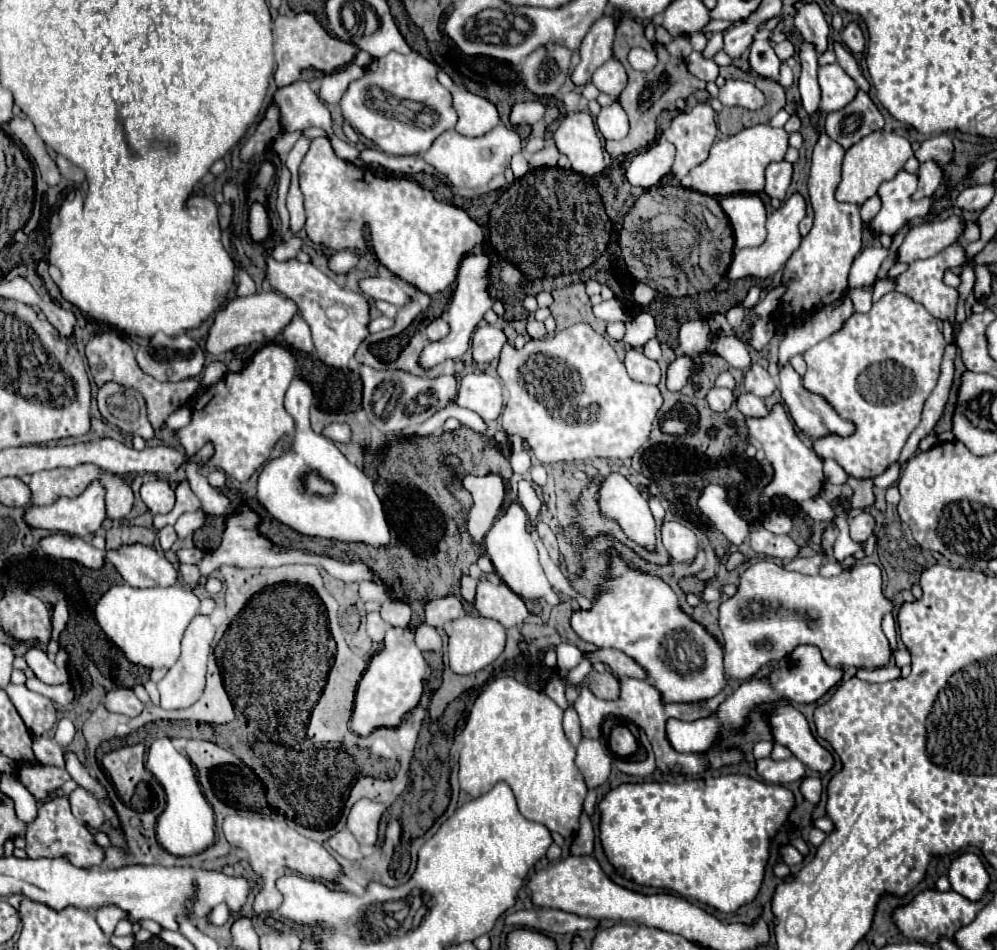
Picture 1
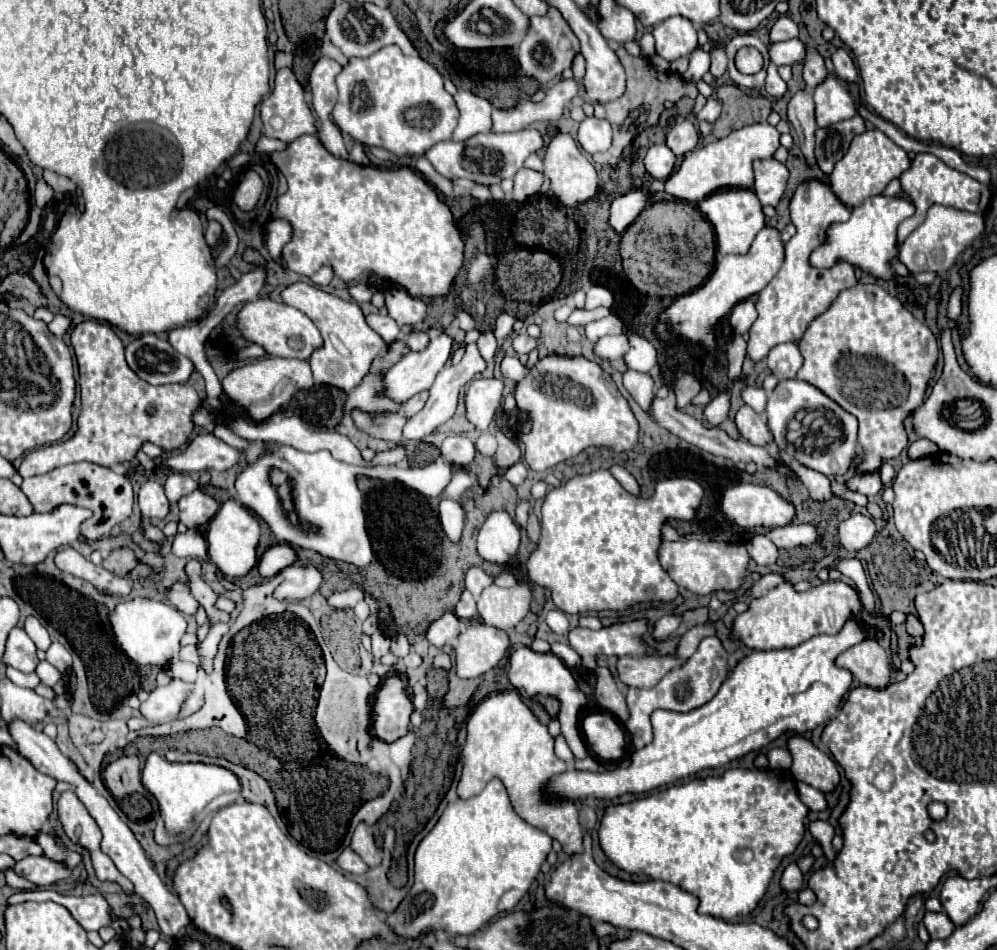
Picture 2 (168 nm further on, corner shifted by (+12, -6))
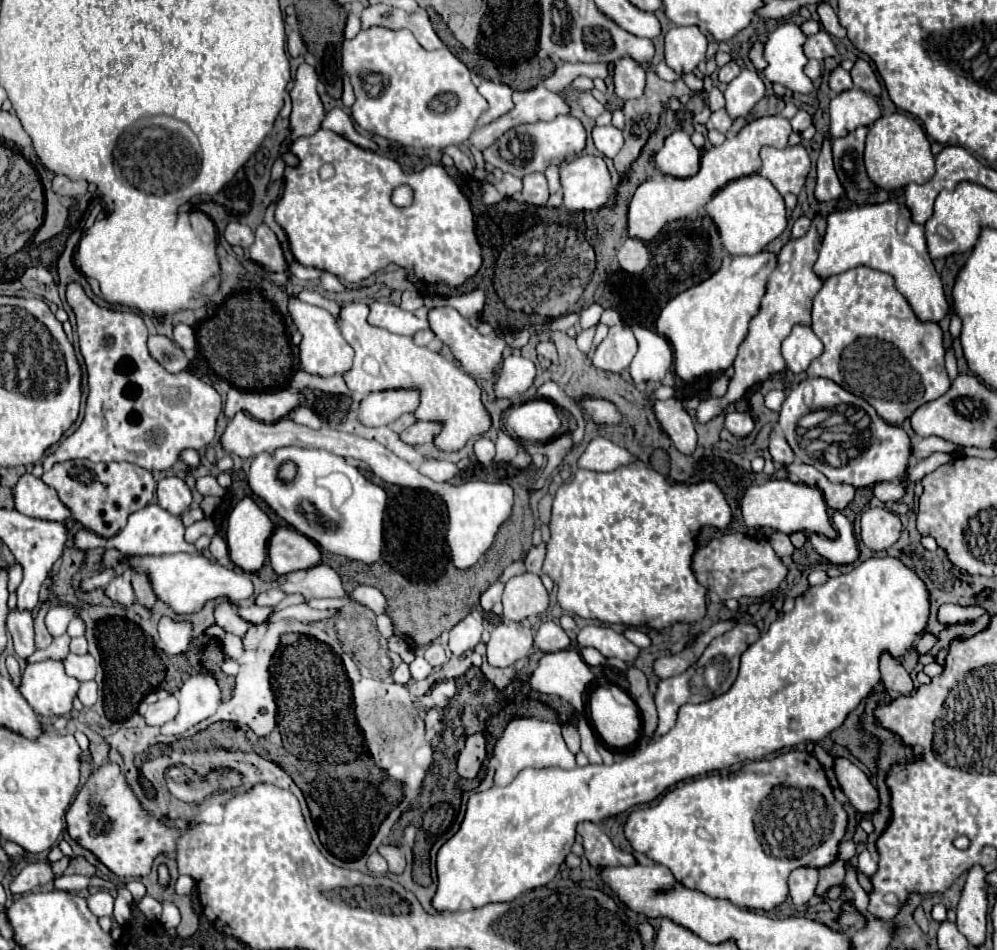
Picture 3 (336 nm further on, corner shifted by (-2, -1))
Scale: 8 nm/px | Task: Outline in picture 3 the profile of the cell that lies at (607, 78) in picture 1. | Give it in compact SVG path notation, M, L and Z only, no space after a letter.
M620 58L612 64L612 82L618 98L640 98L644 92L644 68L632 58Z

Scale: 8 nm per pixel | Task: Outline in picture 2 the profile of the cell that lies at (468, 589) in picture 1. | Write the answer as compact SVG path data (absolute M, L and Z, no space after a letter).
M466 589L466 591L462 593L458 605L456 605L456 615L462 617L462 619L470 619L470 617L474 617L476 613L478 613L478 611L476 611L476 601L474 601L472 593Z

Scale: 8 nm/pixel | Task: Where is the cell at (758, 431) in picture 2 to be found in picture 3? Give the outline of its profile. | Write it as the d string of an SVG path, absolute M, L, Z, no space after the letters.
M776 430L770 432L770 446L768 446L768 450L770 450L774 462L778 462L778 464L790 464L796 458L792 448L788 446L786 438L782 438L782 434L778 434Z

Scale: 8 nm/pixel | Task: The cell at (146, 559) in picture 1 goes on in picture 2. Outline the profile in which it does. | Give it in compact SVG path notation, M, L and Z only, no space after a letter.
M174 585L170 591L168 591L168 595L166 595L170 601L172 601L172 605L180 611L180 613L184 613L184 615L196 615L196 611L200 609L200 603L192 597L192 593L186 589L186 587L182 587L182 585Z

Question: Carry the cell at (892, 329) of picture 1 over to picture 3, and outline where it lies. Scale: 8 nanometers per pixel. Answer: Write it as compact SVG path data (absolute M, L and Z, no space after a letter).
M858 266L826 278L822 290L814 298L812 330L822 340L824 352L812 360L808 376L830 378L844 390L864 398L888 424L900 426L918 406L940 398L950 388L950 378L944 368L944 338L940 324L918 320L908 300L894 286L890 274Z

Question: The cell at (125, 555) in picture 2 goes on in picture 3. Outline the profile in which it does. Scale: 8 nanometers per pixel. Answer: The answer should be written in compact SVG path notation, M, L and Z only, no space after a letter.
M132 572L130 574L130 582L132 582L132 588L134 588L134 594L136 594L136 600L148 608L154 606L156 602L156 594L146 578L146 574L138 574L138 572Z

